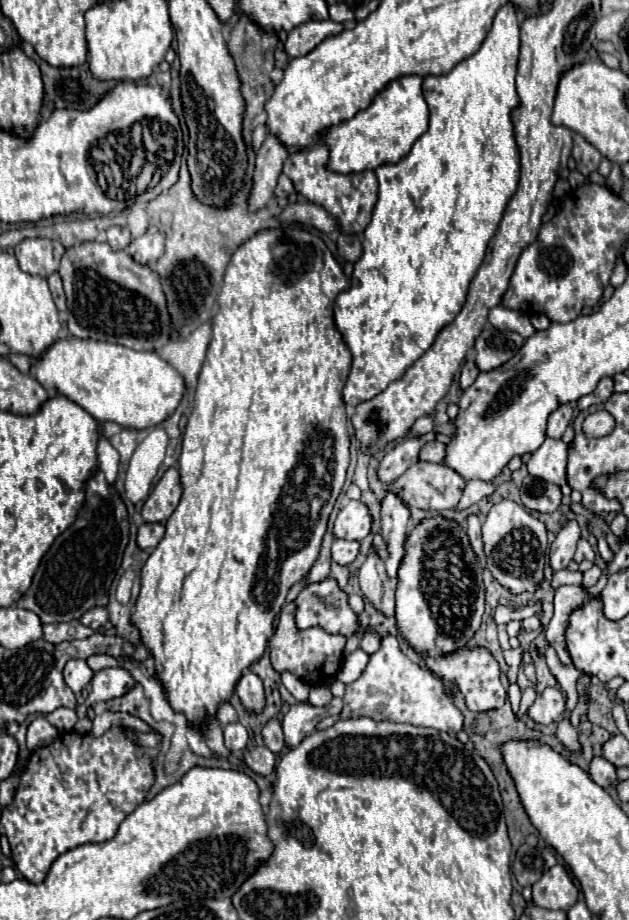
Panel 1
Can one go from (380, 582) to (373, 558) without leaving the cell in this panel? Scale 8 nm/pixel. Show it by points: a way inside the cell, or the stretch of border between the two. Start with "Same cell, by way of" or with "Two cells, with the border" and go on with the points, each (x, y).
Same cell, by way of (371, 571)

